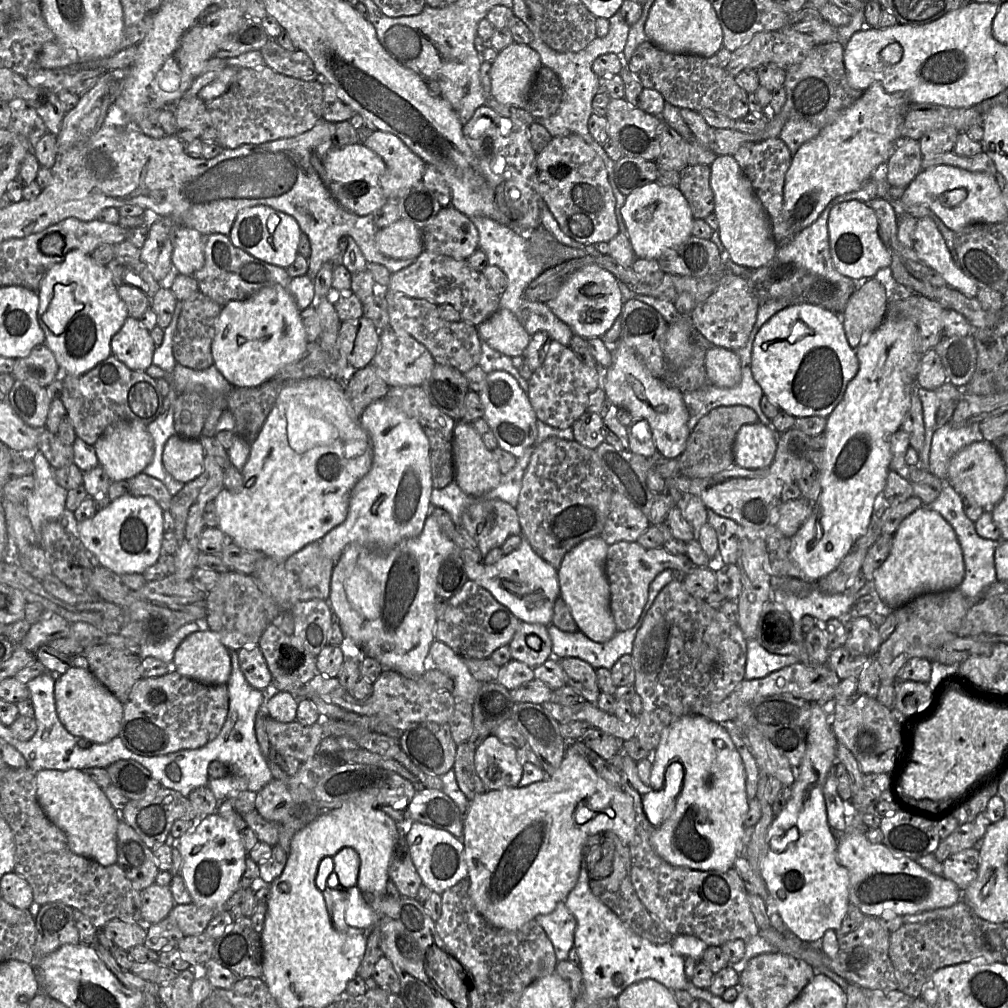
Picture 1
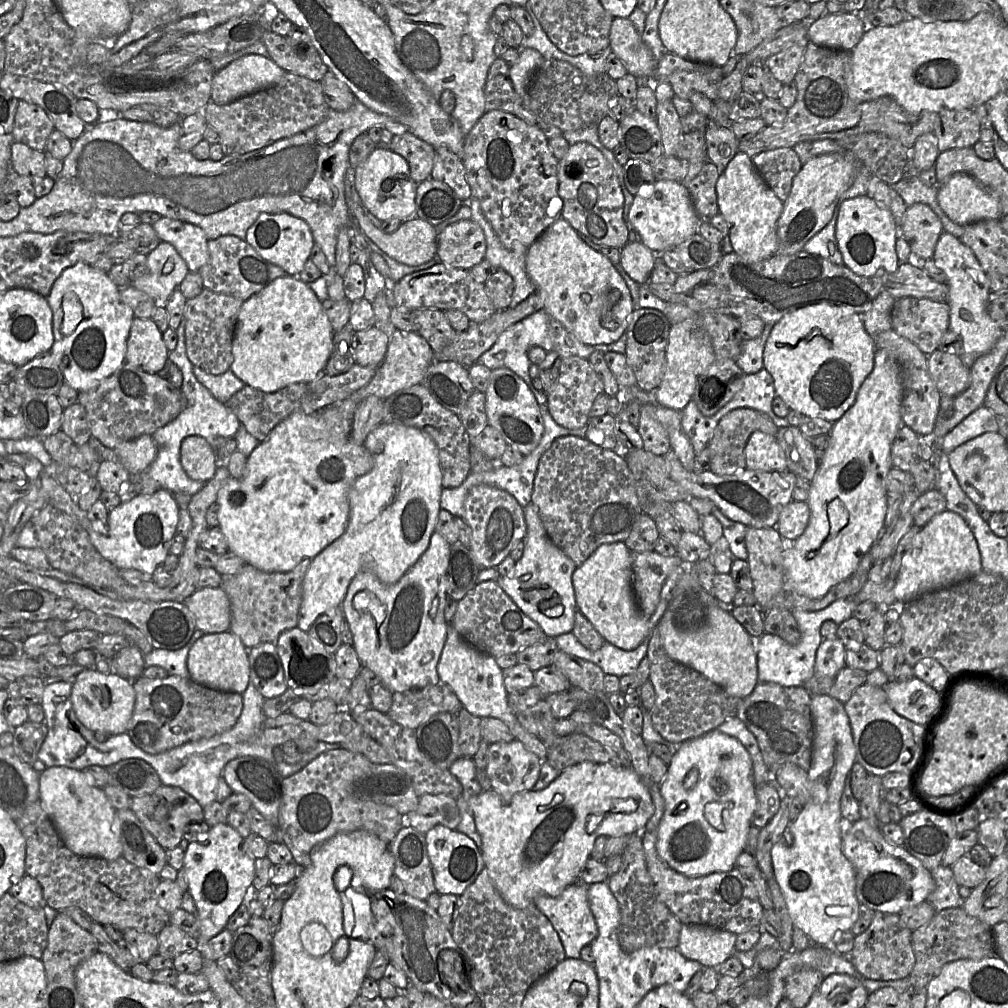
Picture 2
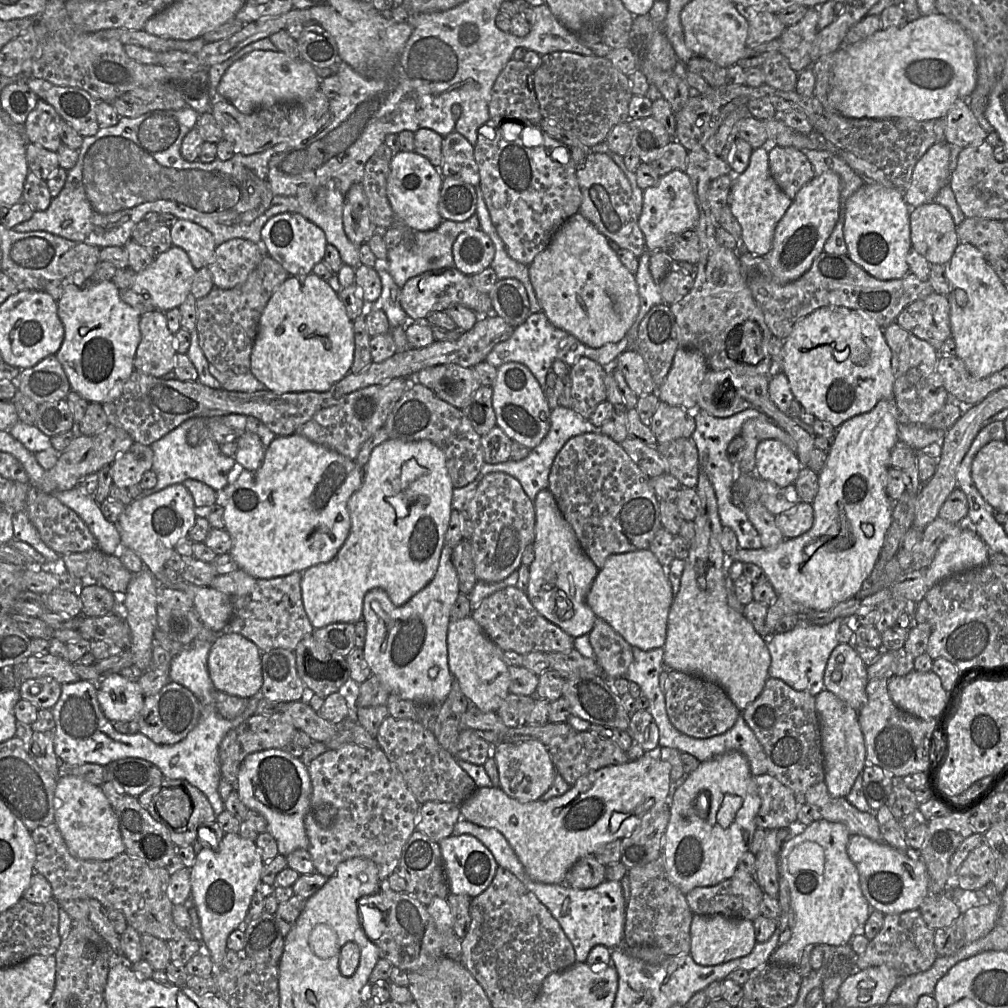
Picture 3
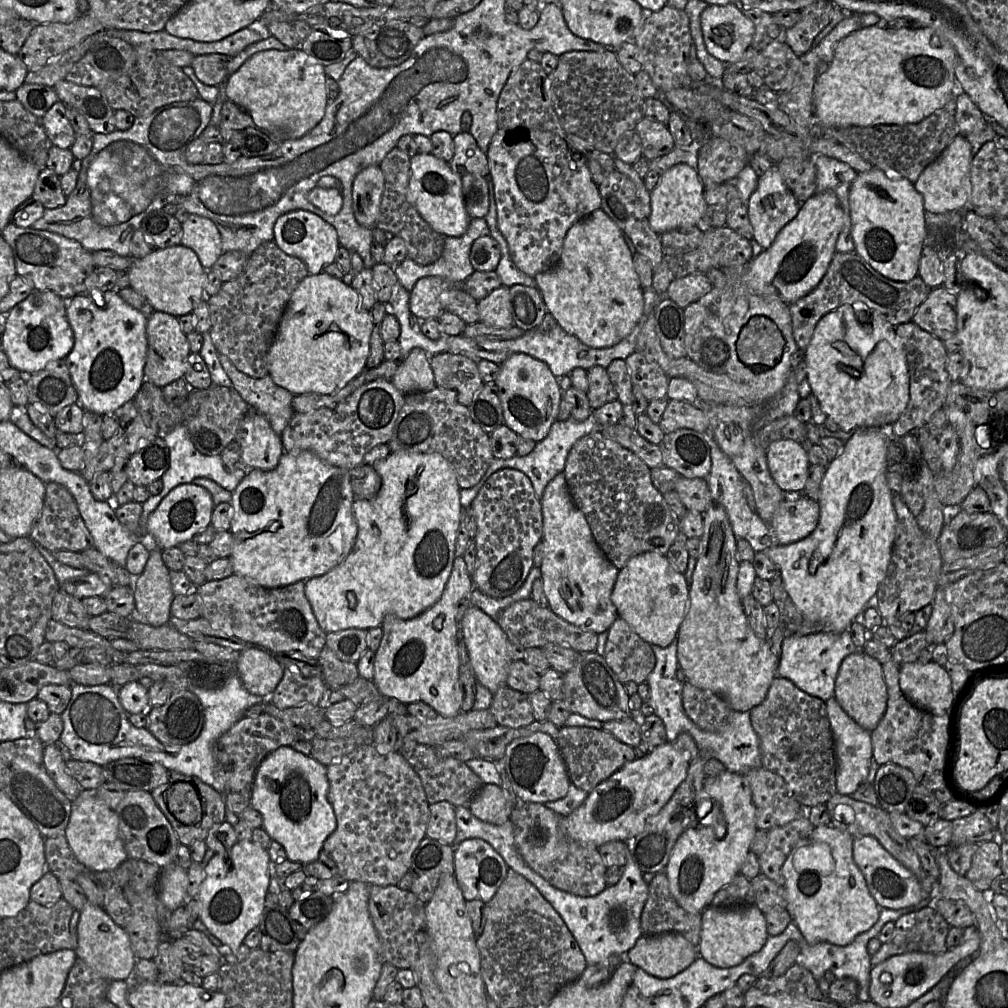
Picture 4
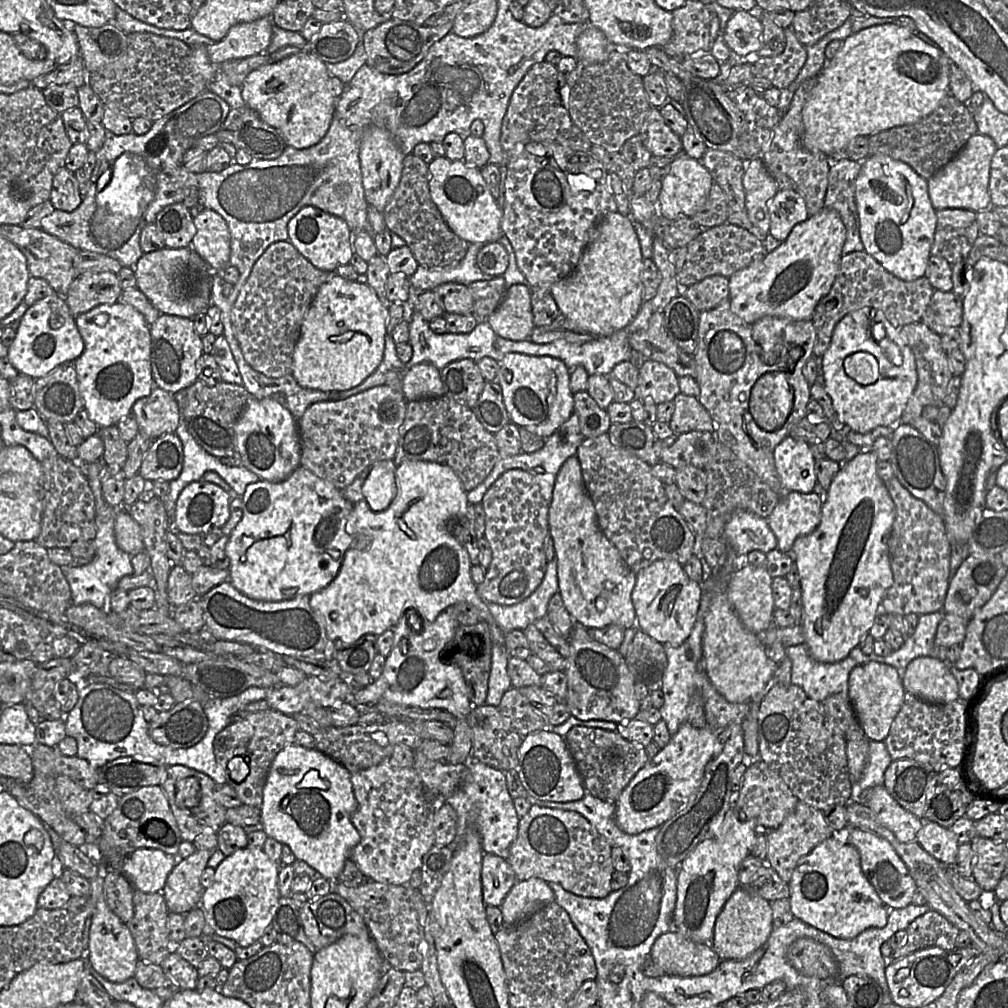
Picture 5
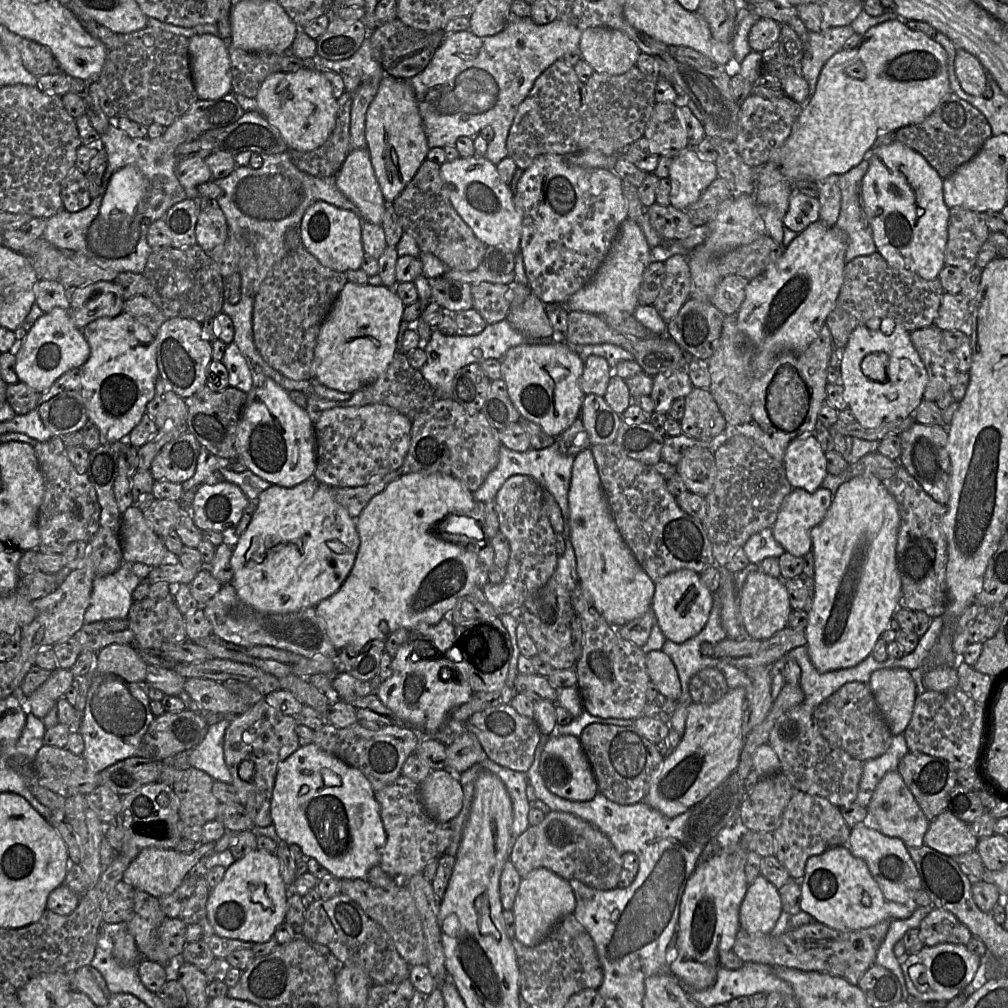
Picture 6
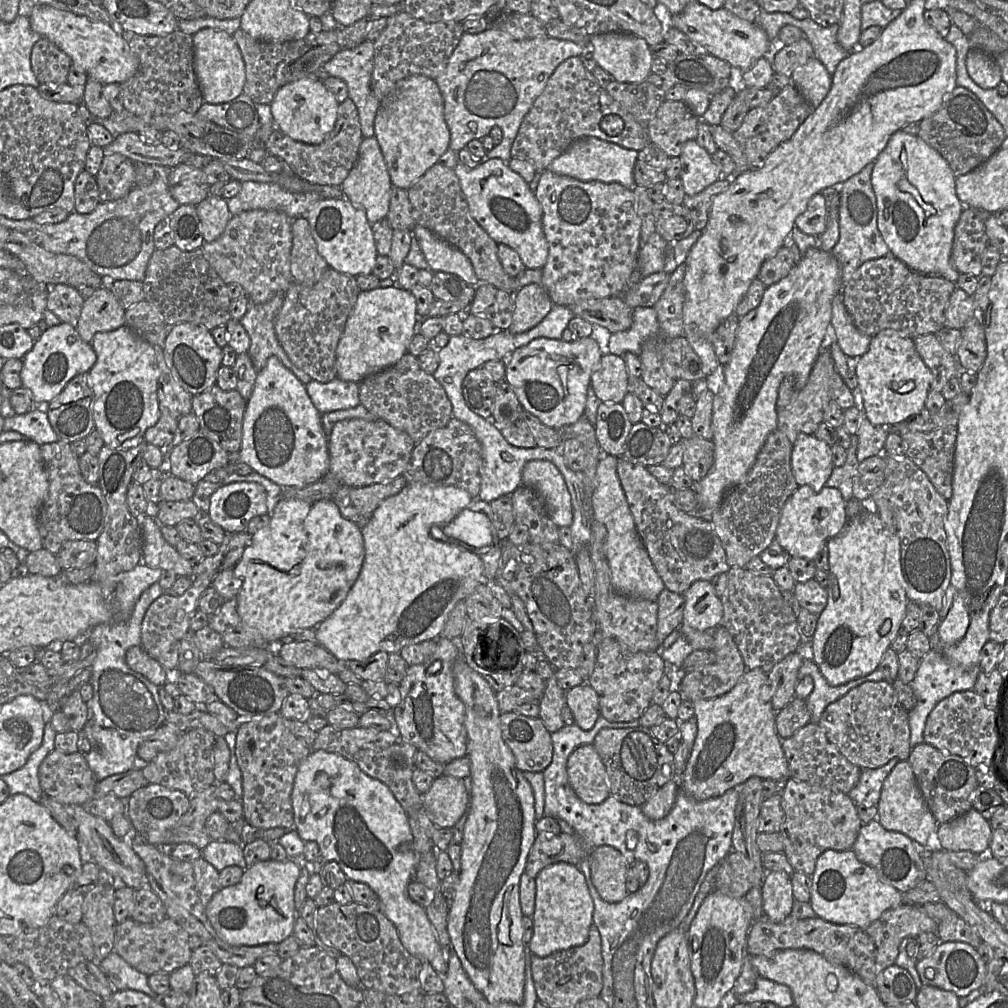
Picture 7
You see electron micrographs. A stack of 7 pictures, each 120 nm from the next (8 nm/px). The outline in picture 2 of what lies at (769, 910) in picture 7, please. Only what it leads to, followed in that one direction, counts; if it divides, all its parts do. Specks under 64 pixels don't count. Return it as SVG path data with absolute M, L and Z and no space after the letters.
M695 924L682 925L677 950L687 959L715 968L734 955L737 935Z

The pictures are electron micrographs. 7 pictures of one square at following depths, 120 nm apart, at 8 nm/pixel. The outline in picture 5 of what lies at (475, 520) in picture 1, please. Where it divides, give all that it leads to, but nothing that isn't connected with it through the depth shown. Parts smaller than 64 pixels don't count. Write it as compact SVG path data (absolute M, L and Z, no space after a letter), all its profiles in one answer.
M522 469L504 472L487 490L482 502L485 511L485 537L492 550L492 560L485 572L483 582L477 585L478 596L500 605L513 605L529 597L541 584L548 560L544 551L544 540L549 533L549 504L541 495L540 486L534 476Z

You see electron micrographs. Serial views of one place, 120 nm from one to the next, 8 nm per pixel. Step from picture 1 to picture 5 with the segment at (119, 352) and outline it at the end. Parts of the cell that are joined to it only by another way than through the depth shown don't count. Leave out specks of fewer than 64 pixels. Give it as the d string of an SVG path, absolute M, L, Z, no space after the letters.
M160 314L150 325L151 370L153 381L164 391L175 394L187 389L198 380L196 362L203 352L202 336L199 336L189 318Z

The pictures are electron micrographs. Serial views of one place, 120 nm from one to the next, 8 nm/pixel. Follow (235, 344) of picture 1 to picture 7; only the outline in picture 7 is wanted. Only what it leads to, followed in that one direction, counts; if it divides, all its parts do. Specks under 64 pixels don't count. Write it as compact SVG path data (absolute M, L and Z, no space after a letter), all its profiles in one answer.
M397 283L394 287L361 291L336 349L337 378L359 384L366 377L393 366L408 352L410 342L415 335L414 327L417 319L415 297L410 290L397 287Z

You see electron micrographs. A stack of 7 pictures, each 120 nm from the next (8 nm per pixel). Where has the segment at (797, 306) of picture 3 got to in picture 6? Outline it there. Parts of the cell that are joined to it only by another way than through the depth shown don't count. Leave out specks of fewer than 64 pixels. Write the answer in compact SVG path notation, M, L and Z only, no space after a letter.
M877 252L858 256L845 265L843 283L825 326L831 332L834 348L843 348L851 332L871 318L890 318L908 332L932 326L945 293L938 279L925 280L891 268Z

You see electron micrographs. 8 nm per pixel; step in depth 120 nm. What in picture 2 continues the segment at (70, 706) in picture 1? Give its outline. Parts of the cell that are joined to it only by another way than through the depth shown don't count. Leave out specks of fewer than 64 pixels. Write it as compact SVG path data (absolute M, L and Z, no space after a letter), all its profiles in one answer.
M86 668L72 683L70 696L77 719L93 732L112 735L124 733L131 720L135 705L133 681L112 673L102 673L94 668Z

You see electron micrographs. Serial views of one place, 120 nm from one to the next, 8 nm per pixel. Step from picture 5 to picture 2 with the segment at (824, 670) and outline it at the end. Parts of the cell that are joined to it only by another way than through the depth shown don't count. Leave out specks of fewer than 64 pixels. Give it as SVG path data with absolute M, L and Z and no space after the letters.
M842 598L820 611L809 612L792 609L790 612L796 619L801 633L801 639L795 645L787 643L779 636L767 633L759 638L752 637L756 641L759 683L776 683L785 687L803 687L803 684L815 674L816 652L823 640L820 632L822 624L825 621L841 624L853 616L856 606L857 603L853 598Z

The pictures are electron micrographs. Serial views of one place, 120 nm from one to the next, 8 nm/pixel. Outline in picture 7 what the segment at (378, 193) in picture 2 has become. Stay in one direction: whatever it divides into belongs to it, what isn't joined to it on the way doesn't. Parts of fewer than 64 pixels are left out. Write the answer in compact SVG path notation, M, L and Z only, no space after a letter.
M492 158L473 169L461 163L453 169L475 221L497 244L514 249L527 269L542 269L549 250L543 231L541 205L529 183L511 170L507 163Z

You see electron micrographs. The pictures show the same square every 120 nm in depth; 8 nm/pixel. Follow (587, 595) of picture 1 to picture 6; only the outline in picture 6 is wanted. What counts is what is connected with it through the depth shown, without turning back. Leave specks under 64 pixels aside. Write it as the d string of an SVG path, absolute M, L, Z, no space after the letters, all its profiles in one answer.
M681 569L672 572L655 583L655 592L651 602L651 610L656 617L656 625L661 629L667 640L683 643L697 635L706 625L713 606L714 594L702 583L698 573Z

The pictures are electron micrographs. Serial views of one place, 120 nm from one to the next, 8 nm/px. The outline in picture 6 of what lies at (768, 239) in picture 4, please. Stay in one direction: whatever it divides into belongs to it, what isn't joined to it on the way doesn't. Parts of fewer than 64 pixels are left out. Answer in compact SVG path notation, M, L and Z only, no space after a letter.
M793 193L783 218L783 225L796 233L801 233L811 223L820 220L819 212L820 202L818 198Z

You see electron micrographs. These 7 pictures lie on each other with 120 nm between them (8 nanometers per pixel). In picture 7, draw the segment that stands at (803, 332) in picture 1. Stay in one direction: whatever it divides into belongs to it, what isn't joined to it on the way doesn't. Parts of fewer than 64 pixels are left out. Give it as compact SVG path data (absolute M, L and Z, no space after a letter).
M893 329L875 334L871 338L867 352L858 359L855 374L865 415L873 425L891 428L924 410L932 374L918 354L912 337Z

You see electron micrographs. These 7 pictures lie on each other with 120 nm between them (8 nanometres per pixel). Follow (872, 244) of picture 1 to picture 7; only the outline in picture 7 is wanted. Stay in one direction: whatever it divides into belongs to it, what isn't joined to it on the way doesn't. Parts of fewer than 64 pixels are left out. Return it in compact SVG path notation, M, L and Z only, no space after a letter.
M903 130L894 133L874 161L871 184L877 201L877 226L890 254L923 275L938 275L955 282L959 273L952 260L955 226L964 206L955 191L955 180L947 161L917 135Z

